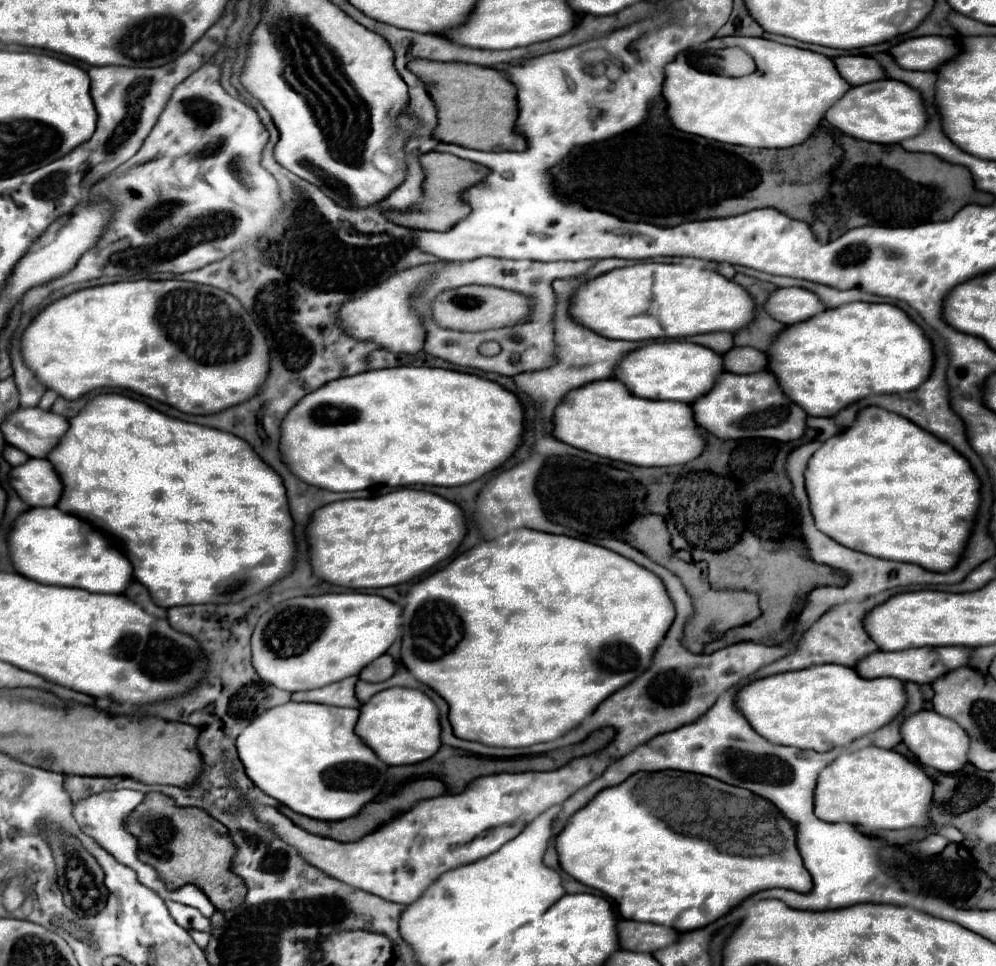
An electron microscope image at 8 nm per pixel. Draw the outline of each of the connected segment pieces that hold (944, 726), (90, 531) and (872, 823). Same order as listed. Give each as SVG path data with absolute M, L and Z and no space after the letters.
M919 710L901 722L903 744L915 754L919 764L935 768L939 772L951 774L957 772L967 762L969 738L967 732L953 720L939 716L935 710Z
M29 508L29 512L23 512L13 522L9 534L7 534L7 546L9 546L9 558L13 568L37 582L43 584L55 584L55 586L73 586L83 588L89 592L103 592L103 594L123 594L133 578L133 568L129 560L123 556L123 552L113 544L115 540L101 530L91 528L91 524L79 520L77 516L65 514L59 508Z
M867 746L855 752L837 756L821 774L815 788L815 816L825 822L849 822L873 830L901 830L901 828L929 828L931 820L927 816L933 796L933 780L905 756L895 750L885 750L877 746Z

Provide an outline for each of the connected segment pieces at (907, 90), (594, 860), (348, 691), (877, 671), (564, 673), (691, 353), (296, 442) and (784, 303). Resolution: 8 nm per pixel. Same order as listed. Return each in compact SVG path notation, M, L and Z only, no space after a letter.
M875 80L849 88L827 112L825 122L847 136L877 144L897 144L917 136L927 122L925 106L917 90L897 80Z
M663 770L663 772L643 772L643 776L647 776L647 780L643 780L643 784L631 784L631 788L627 788L627 792L619 792L619 796L615 796L615 800L607 800L607 804L603 804L603 808L599 808L599 816L595 816L595 820L591 820L591 824L587 824L587 828L583 828L583 832L579 832L579 836L567 836L567 832L561 830L561 834L557 836L557 842L555 842L561 868L569 876L579 880L581 884L587 884L587 886L597 888L599 892L607 894L617 904L621 918L643 920L643 922L653 922L653 924L667 924L679 932L689 932L695 928L703 928L709 922L721 918L733 906L737 906L743 898L747 898L749 894L755 894L759 890L779 888L779 886L795 890L795 892L811 890L811 884L813 884L811 876L805 870L801 856L797 852L797 846L795 846L795 826L789 824L789 820L769 800L765 800L749 790L735 788L721 780L715 780L709 776L699 776L699 774Z
M351 676L347 680L341 680L339 684L329 684L323 688L307 690L307 692L295 692L291 696L293 702L319 702L319 704L331 704L331 706L351 706L359 708L359 700L355 698L355 684L357 676Z
M922 647L907 648L903 652L873 652L871 656L863 656L859 664L855 664L855 670L863 678L881 678L881 676L893 676L905 682L915 682L915 684L931 684L935 678L967 666L969 662L969 648L966 647Z
M519 528L495 540L473 546L471 550L459 554L447 566L429 574L427 578L417 582L409 590L405 598L403 622L401 622L401 634L403 634L401 662L419 682L427 684L429 688L433 688L437 694L441 694L447 700L449 722L457 738L475 740L475 742L481 742L487 746L499 746L499 748L525 748L539 742L551 742L555 738L561 738L565 732L573 730L587 716L591 716L595 708L607 696L611 696L613 692L617 692L619 688L635 680L637 674L641 674L651 664L657 644L661 644L663 636L667 634L673 616L675 616L675 608L671 604L671 598L667 596L663 582L655 580L653 572L645 570L633 560L627 560L625 556L619 556L617 552L611 552L603 546L597 546L579 538Z
M663 340L645 344L643 348L635 348L635 352L627 352L627 356L619 360L619 368L615 368L615 380L625 384L627 390L639 398L677 400L691 404L713 388L721 372L723 372L721 354L691 342Z
M397 366L397 368L385 368L385 370L367 370L363 374L347 376L343 380L333 380L331 384L325 384L323 388L317 388L315 392L303 396L303 400L297 402L281 422L281 458L287 464L287 468L293 474L297 474L303 482L331 490L331 492L355 492L355 490L369 488L373 484L385 484L391 488L415 486L415 484L461 486L505 464L505 460L511 458L517 446L521 444L521 434L523 434L523 408L517 402L517 398L505 388L501 388L499 384L485 380L481 376L475 376L475 374L465 374L465 372L455 372L455 370L427 368L427 366L421 366L421 368Z
M777 288L769 294L765 310L775 320L789 326L823 312L825 306L813 292L807 292L805 288Z

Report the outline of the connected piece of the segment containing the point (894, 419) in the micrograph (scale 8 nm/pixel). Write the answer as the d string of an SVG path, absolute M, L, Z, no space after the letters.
M879 406L863 408L845 434L841 432L821 444L807 462L805 484L815 526L823 534L857 552L885 560L913 562L931 572L947 572L959 562L979 508L979 480L969 462L947 442Z

